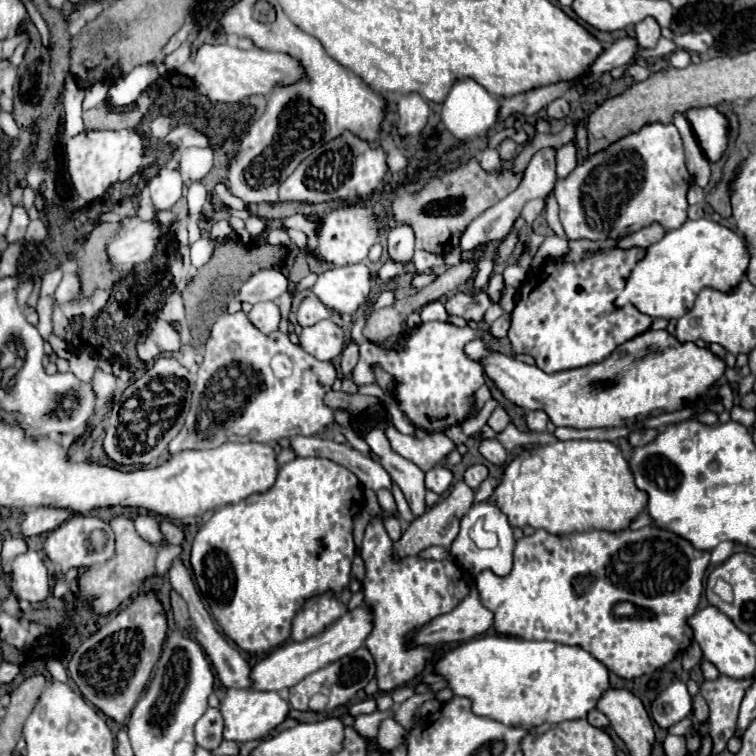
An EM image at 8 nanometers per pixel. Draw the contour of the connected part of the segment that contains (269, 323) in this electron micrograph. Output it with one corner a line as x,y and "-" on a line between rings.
272,301
266,303
256,303
252,311
248,313
248,319
262,331
262,333
272,333
278,329
280,323
280,311
278,305

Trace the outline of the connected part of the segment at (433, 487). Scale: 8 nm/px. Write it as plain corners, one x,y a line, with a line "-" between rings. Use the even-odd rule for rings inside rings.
436,465
430,471
426,471
426,489
434,493
444,493
452,485
452,473
444,465

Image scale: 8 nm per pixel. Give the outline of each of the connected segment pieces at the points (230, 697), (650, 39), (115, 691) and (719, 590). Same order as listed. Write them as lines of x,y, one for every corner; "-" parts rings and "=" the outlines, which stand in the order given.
228,689
218,709
224,717
224,739
244,743
252,739
264,739
274,727
278,727
286,719
288,703
274,691
=
648,17
648,19
640,21
634,27
634,31
636,31
636,41
638,41
640,49
654,49
656,47
656,43
660,39
660,27
654,19
=
152,593
138,595
130,607
120,611
76,649
68,663
70,677
94,707
116,723
126,723
128,713
132,713
132,705
136,705
150,681
164,637
166,615
160,601
=
718,579
713,590
725,602
733,601
732,586
723,579

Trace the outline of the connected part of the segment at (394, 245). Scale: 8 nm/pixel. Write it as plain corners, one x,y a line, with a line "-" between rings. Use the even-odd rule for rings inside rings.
396,225
388,233
388,253
396,261
410,261
414,253
414,229
410,225

